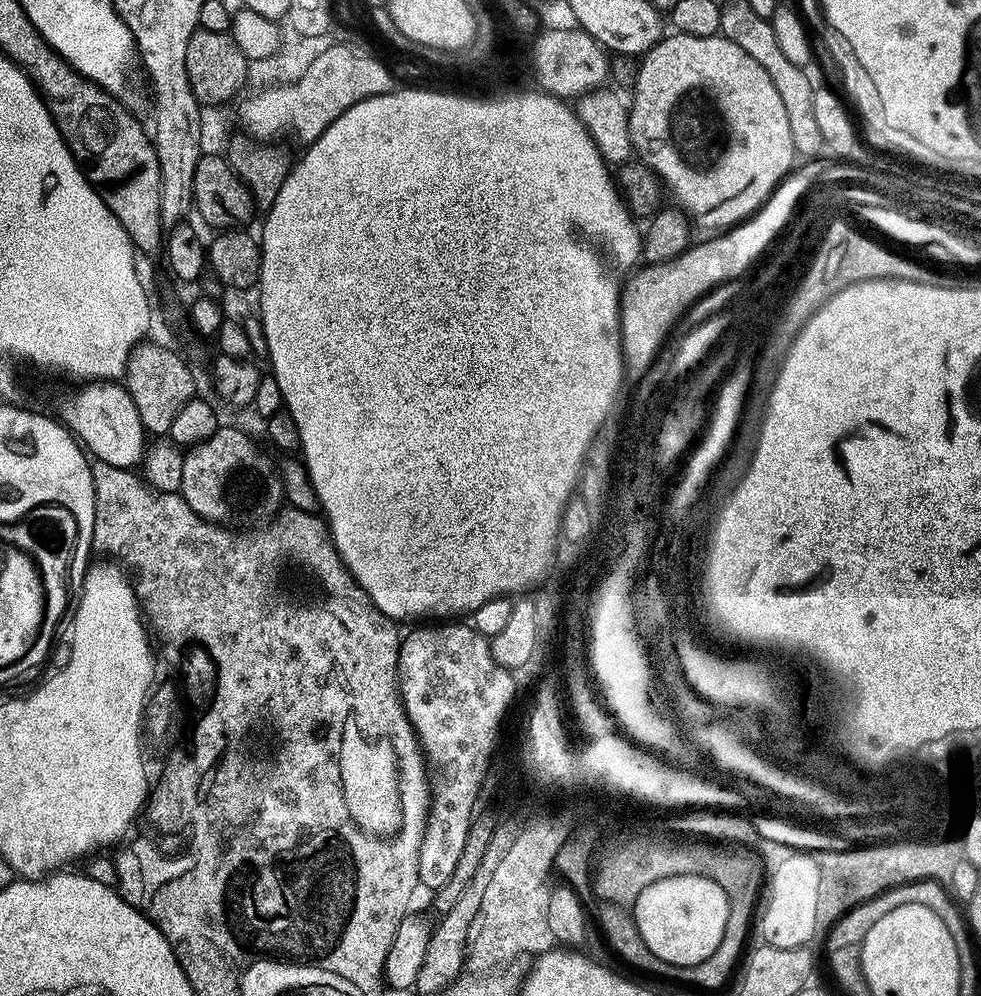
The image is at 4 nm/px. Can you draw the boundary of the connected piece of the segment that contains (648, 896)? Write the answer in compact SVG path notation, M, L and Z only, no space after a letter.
M705 876L664 877L635 895L637 929L658 958L680 968L692 968L715 957L722 934L730 928L728 899L718 882Z

